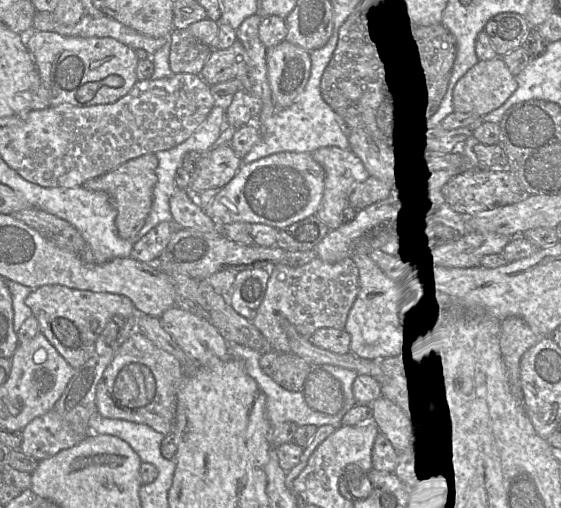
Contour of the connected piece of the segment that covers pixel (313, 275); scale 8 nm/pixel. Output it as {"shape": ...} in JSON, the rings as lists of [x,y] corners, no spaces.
{"shape":[[[315,257],[299,267],[276,263],[270,269],[265,295],[251,322],[274,350],[290,352],[291,347],[280,325],[280,318],[286,318],[306,338],[322,327],[344,329],[358,290],[359,271],[350,257],[336,263],[326,263]]]}

